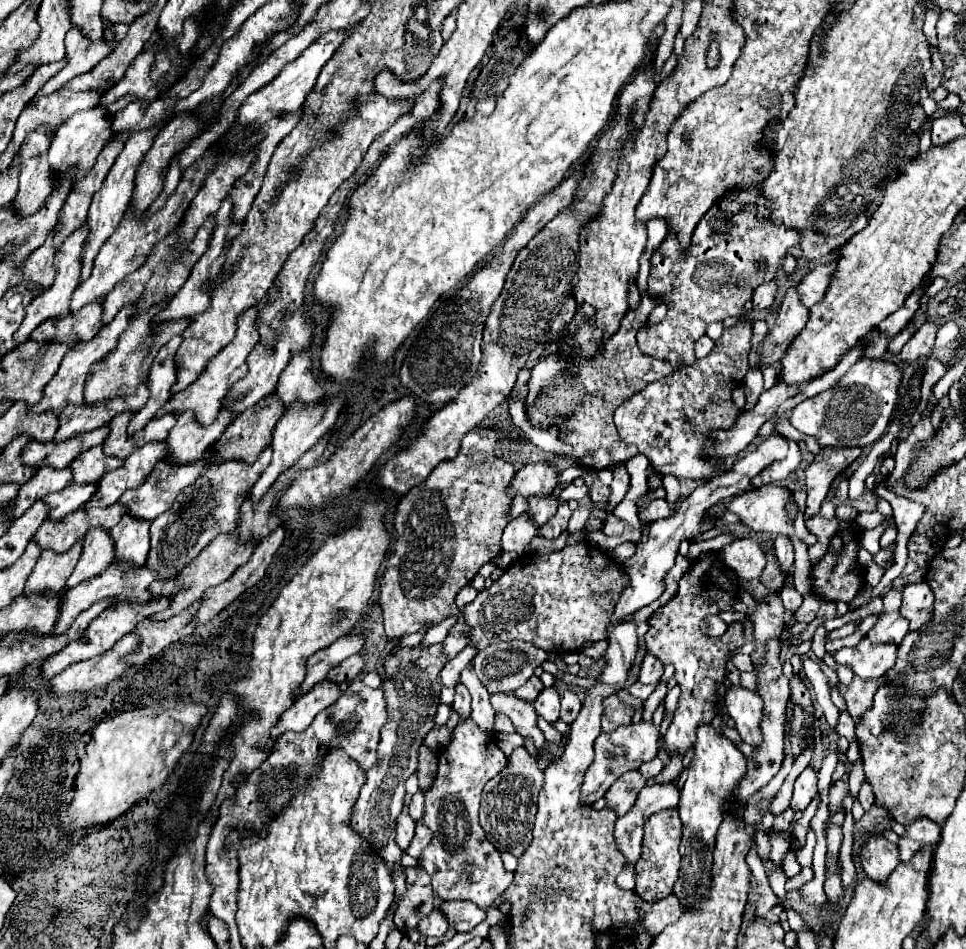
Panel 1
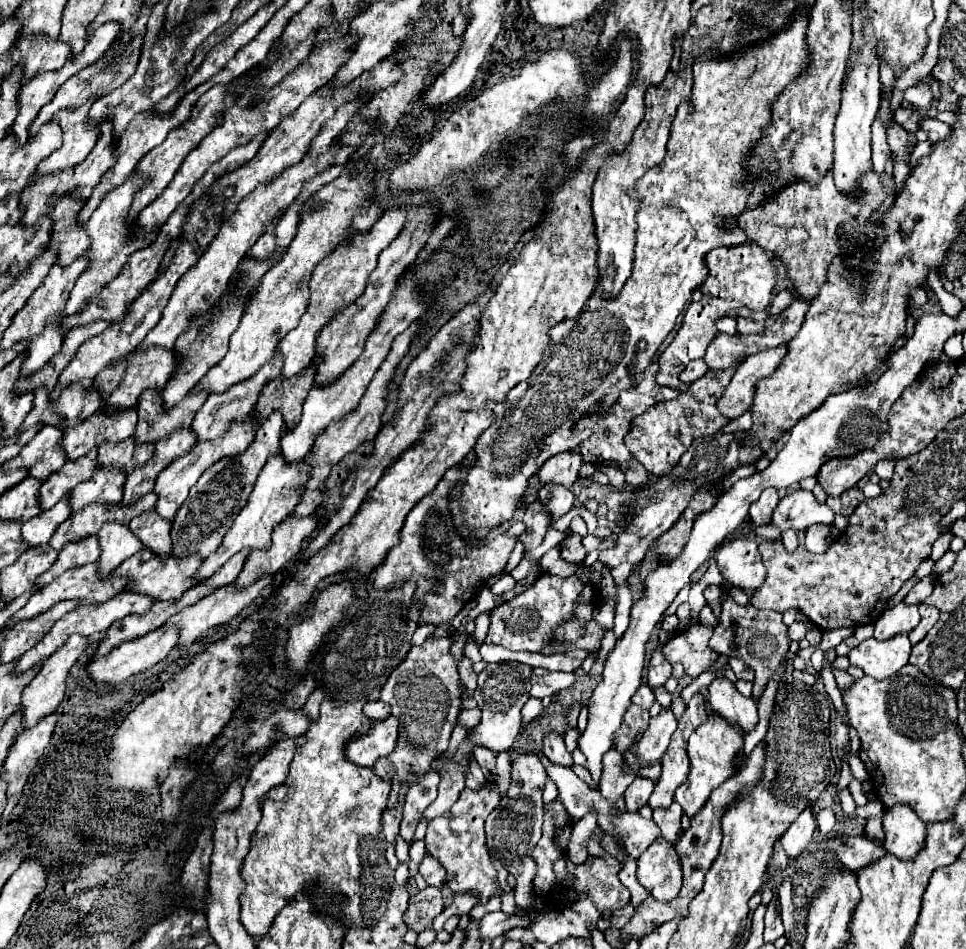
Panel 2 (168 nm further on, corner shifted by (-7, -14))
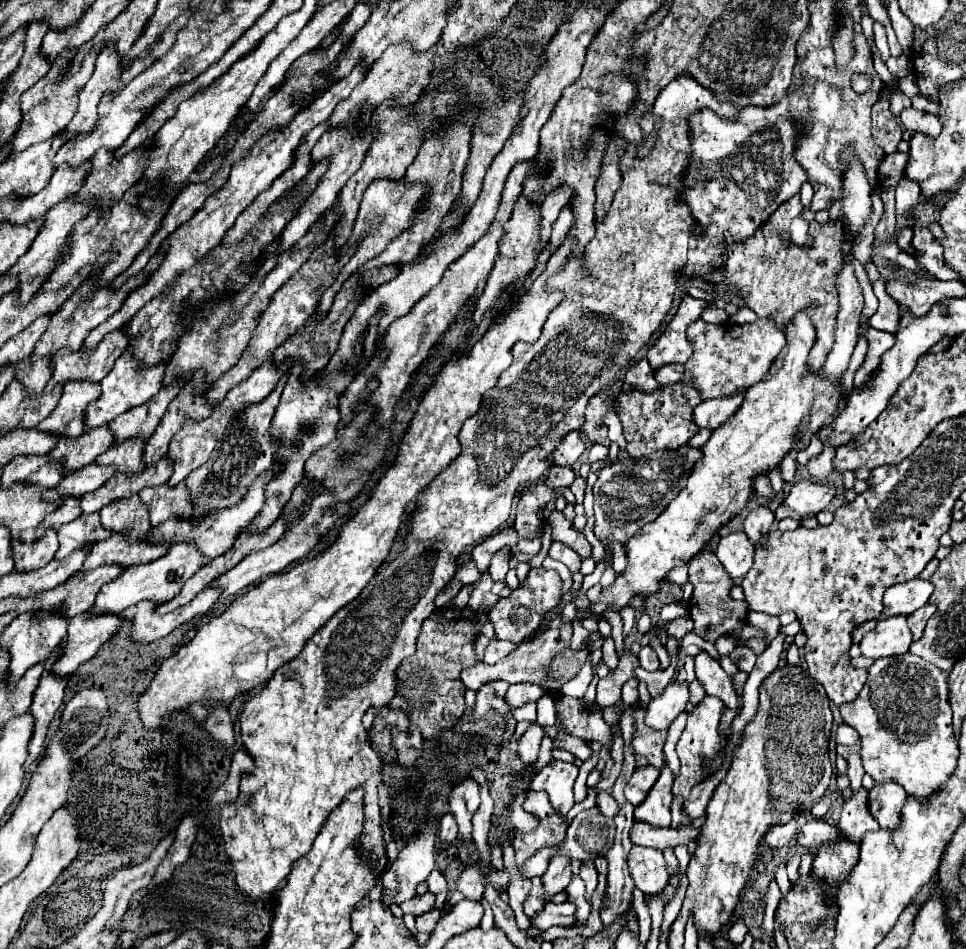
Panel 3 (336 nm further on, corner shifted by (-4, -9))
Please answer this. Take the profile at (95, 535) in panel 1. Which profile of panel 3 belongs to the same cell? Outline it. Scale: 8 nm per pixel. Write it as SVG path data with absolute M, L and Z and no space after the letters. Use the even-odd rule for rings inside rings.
M137 494L113 500L113 504L105 506L101 510L101 524L111 532L125 532L131 538L137 538L151 528L149 510Z

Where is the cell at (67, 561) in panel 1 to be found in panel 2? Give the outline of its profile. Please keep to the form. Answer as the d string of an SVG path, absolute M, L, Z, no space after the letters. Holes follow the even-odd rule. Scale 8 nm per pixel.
M90 535L76 543L68 543L60 551L56 563L44 575L40 575L40 579L36 579L36 585L38 585L38 589L46 587L48 583L52 583L52 579L62 575L64 571L68 571L72 567L82 567L86 563L96 563L98 557L100 557L100 547L98 547L96 535Z

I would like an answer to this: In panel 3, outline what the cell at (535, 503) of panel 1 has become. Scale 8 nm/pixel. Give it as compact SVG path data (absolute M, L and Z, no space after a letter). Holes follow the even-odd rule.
M551 466L545 482L555 490L555 488L561 488L561 486L571 486L573 480L575 480L575 472L573 472L573 468Z

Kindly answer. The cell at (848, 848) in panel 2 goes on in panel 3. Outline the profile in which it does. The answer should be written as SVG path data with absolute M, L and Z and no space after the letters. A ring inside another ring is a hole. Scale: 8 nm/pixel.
M809 820L797 830L795 840L805 848L819 848L821 842L829 842L829 844L839 842L841 830L837 826L823 822L823 820Z

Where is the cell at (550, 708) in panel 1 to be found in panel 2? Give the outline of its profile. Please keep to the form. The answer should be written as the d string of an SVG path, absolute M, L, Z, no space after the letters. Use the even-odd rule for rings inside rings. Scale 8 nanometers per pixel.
M550 731L544 735L544 741L542 741L542 751L544 755L552 761L552 763L558 763L558 765L566 765L570 767L574 761L566 749L566 743L564 743L564 737L562 733L558 731Z

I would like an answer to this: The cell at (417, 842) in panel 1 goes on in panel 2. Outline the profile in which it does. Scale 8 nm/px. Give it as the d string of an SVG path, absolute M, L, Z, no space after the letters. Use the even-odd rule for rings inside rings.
M424 855L418 871L426 879L428 885L436 885L436 887L442 887L444 885L444 875L446 873L444 873L444 867L440 867L440 863L436 863L436 857Z

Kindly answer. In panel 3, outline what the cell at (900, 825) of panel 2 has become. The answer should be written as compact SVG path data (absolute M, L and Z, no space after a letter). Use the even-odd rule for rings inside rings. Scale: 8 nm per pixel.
M897 782L875 784L869 790L869 812L885 830L895 830L899 826L899 814L905 804L905 790Z

